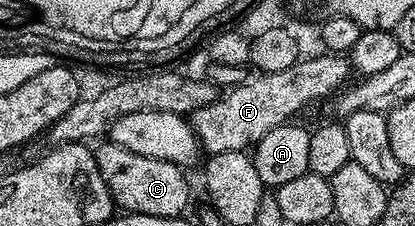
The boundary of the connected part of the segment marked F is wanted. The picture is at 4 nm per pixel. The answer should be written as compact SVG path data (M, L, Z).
M320 52L317 58L305 57L296 62L286 72L273 74L257 73L256 78L249 77L242 86L233 86L225 96L206 104L206 108L198 108L190 116L192 131L198 136L201 147L209 155L222 152L247 151L255 147L266 132L285 125L303 106L324 98L334 90L339 91L345 85L350 63L347 57L338 54Z

